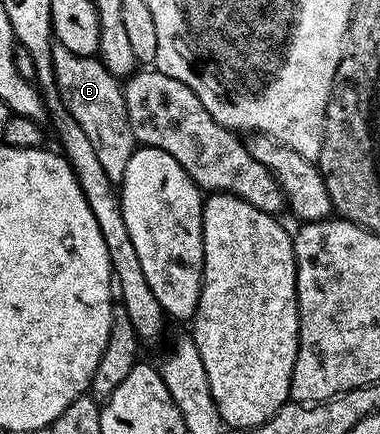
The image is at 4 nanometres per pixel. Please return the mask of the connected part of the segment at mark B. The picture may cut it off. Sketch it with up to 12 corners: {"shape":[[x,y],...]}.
{"shape":[[53,50],[54,82],[122,182],[136,142],[126,95],[97,56]]}

